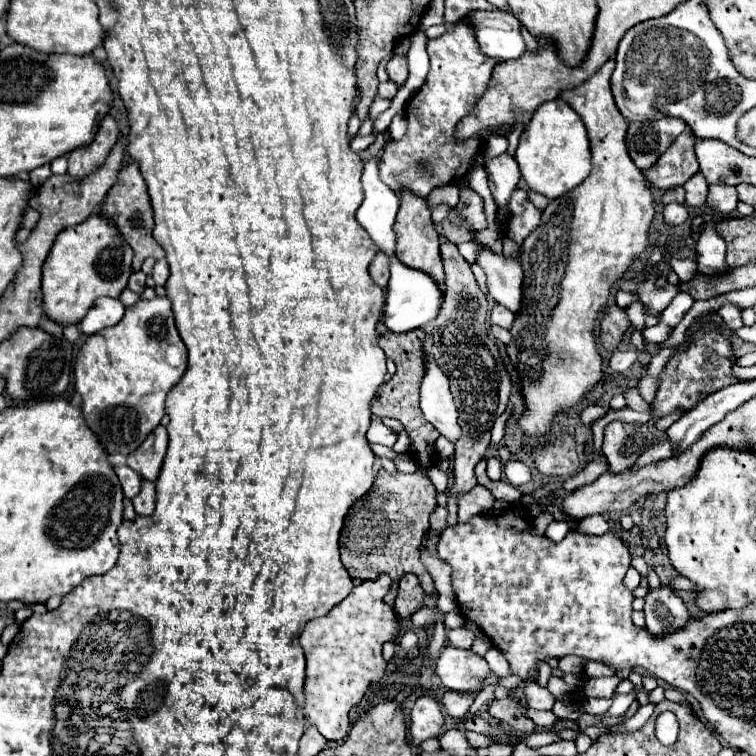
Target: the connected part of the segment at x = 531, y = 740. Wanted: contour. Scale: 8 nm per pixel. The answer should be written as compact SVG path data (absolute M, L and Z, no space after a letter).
M532 732L532 734L526 734L524 736L524 744L530 746L530 748L540 748L540 746L546 746L552 742L556 742L561 739L555 732Z

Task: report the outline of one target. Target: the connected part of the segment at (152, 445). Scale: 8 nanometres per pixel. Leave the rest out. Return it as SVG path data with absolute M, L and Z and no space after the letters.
M160 424L140 446L128 456L128 466L146 480L156 480L168 446L168 432Z

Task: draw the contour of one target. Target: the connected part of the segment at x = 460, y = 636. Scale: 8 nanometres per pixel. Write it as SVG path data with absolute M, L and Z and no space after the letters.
M456 628L456 630L448 632L448 642L454 648L470 648L474 644L474 640L476 640L476 636L466 628Z

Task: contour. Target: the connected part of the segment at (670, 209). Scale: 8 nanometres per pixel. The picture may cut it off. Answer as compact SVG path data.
M673 202L664 207L663 217L665 222L676 226L684 223L689 218L689 213L684 204Z

